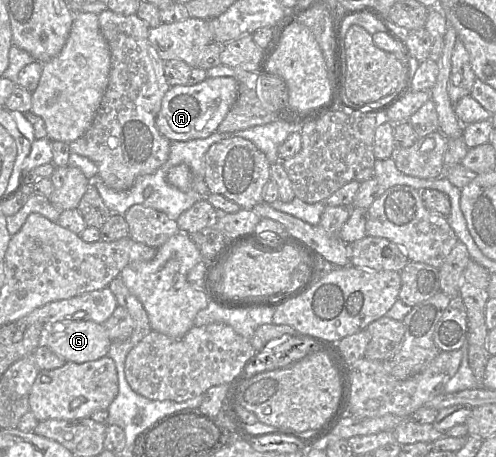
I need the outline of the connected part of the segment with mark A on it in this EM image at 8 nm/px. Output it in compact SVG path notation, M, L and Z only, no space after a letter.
M207 77L198 84L172 86L163 97L156 126L171 142L207 138L218 130L237 97L238 82L233 77Z

